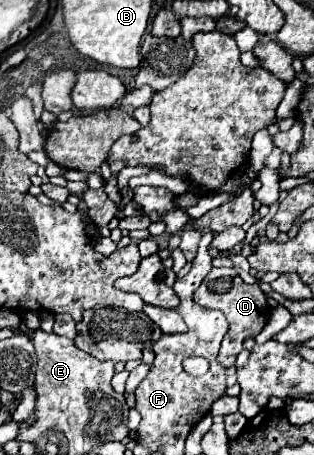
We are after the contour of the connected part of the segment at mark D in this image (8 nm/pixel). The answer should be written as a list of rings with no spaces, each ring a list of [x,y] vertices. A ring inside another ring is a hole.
[[[209,276],[209,278],[205,278],[201,282],[201,286],[195,290],[193,302],[203,308],[221,310],[229,322],[229,330],[221,342],[221,352],[219,352],[219,362],[225,368],[235,364],[237,354],[243,350],[243,340],[249,336],[257,336],[263,330],[263,326],[267,324],[269,314],[271,314],[271,310],[267,306],[267,296],[261,292],[259,284],[245,284],[239,276],[231,276],[231,278]]]

